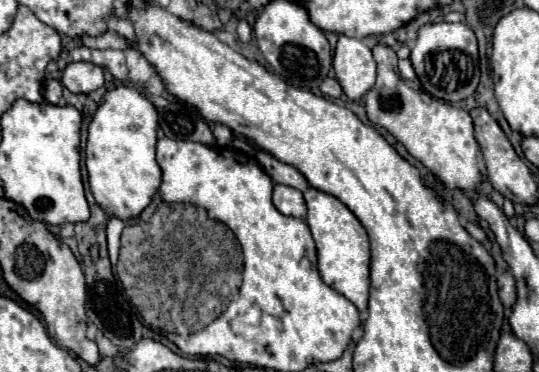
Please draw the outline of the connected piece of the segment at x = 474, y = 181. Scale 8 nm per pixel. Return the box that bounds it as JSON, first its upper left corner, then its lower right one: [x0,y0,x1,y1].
[364,46,480,190]

